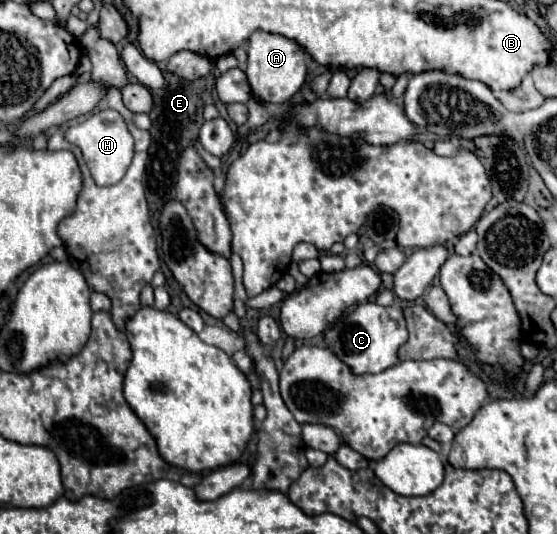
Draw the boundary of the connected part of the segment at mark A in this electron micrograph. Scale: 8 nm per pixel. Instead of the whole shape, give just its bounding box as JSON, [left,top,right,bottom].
[245,31,307,103]

